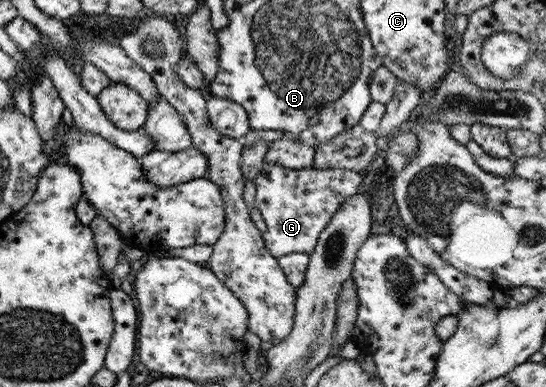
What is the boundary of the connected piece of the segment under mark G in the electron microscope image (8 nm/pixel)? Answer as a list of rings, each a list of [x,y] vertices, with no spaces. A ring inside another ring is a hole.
[[[263,163],[253,182],[254,205],[266,225],[261,238],[270,256],[278,258],[293,252],[309,255],[332,214],[359,188],[361,177],[356,172],[338,168],[286,169]]]

